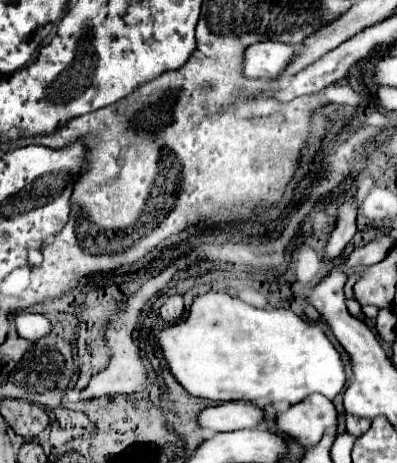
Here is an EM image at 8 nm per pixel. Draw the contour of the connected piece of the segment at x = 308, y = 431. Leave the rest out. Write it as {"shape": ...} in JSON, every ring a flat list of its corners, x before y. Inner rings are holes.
{"shape":[[311,395,277,417,277,431,305,447,317,445,333,425,337,425,337,411,323,395]]}

